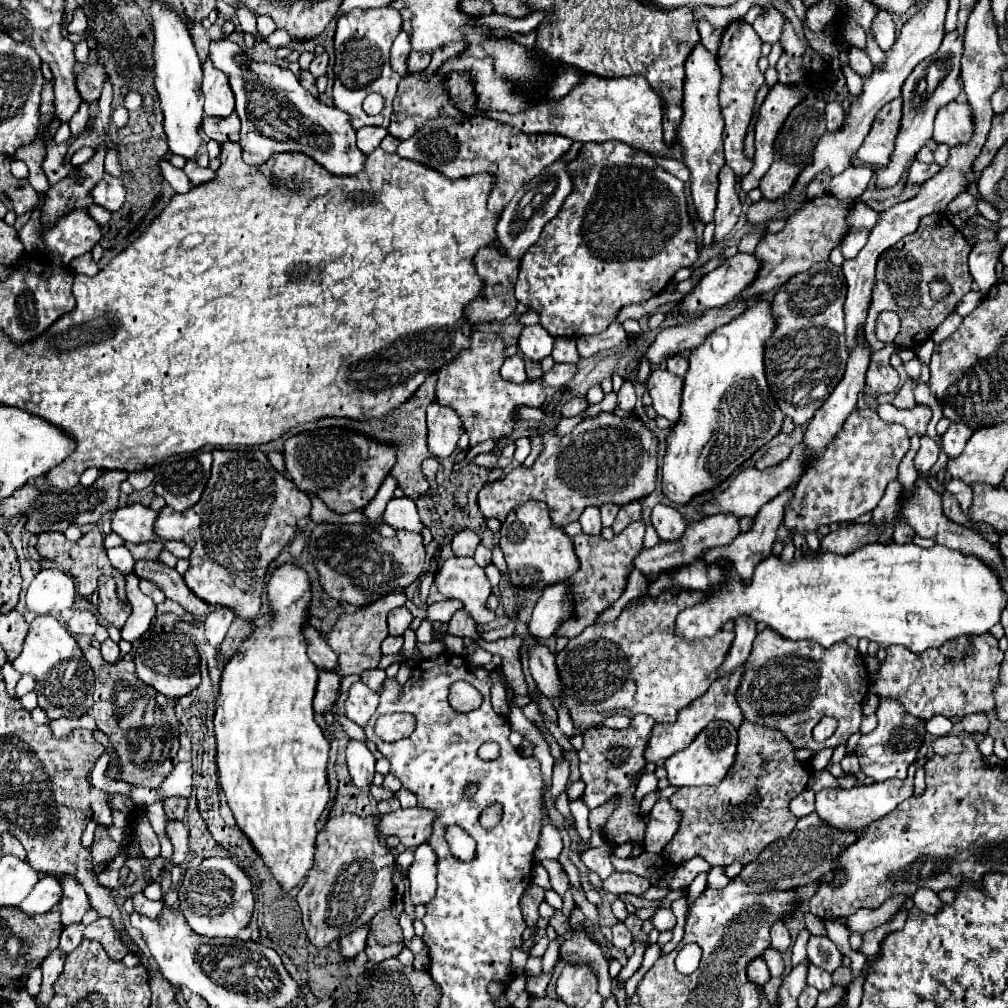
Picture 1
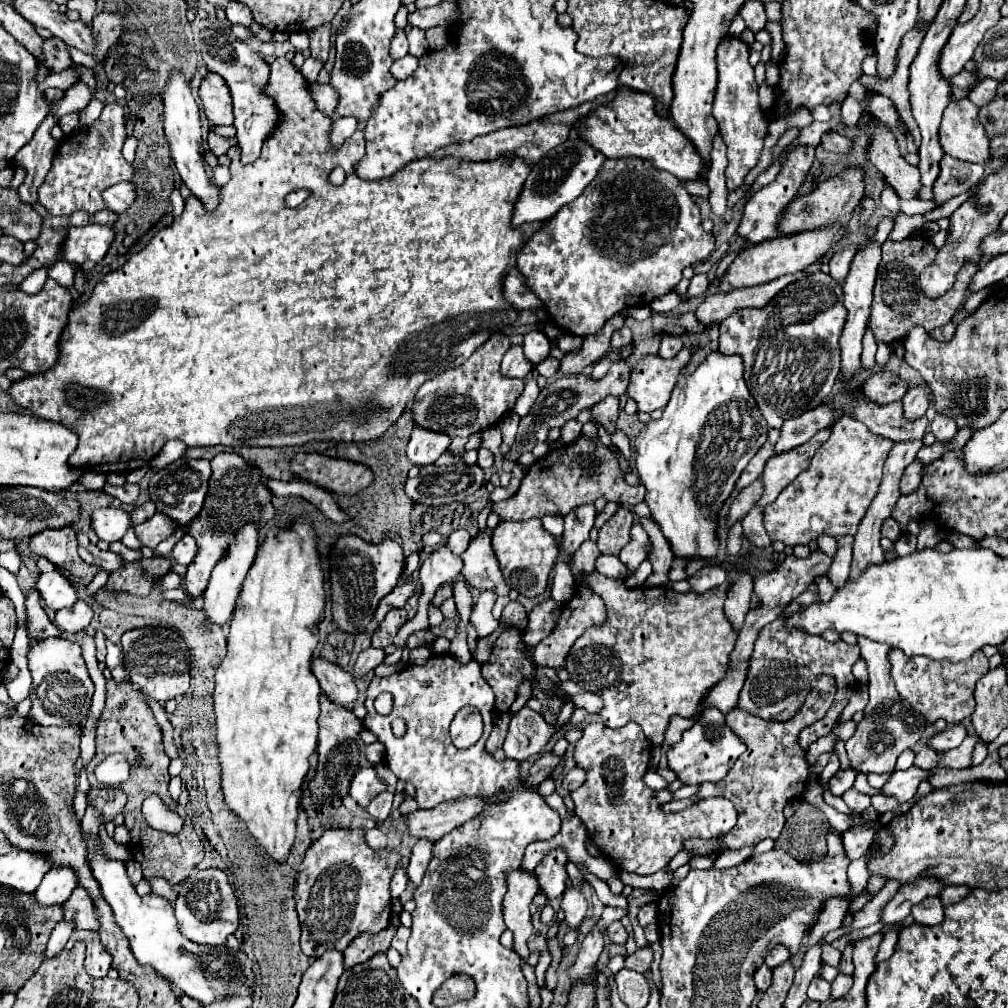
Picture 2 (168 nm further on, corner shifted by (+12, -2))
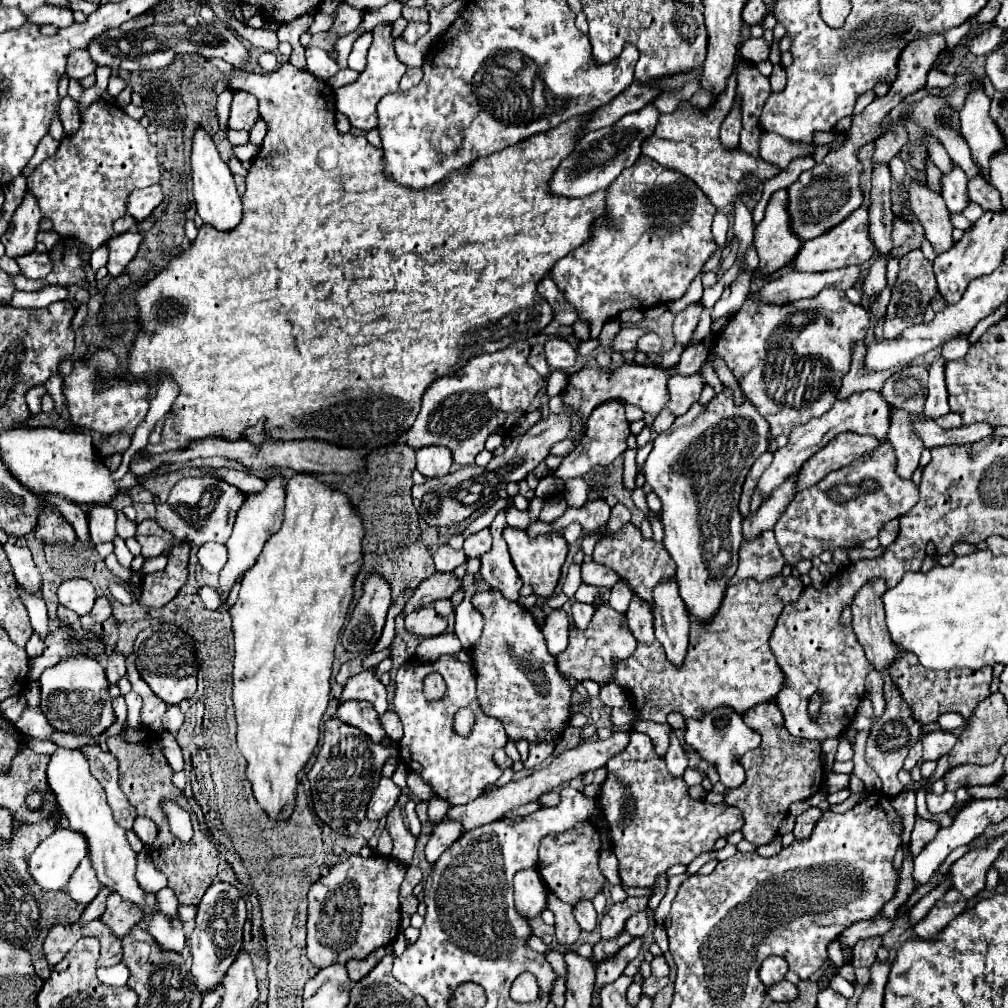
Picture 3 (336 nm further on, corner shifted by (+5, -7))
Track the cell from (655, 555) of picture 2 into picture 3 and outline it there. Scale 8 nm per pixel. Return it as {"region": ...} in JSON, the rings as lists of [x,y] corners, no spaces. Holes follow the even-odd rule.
{"region":[[[674,578],[654,590],[654,632],[672,664],[682,664],[688,650],[688,614]]]}

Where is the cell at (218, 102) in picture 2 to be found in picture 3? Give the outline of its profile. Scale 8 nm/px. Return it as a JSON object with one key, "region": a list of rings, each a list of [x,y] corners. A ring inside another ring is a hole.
{"region":[[[234,90],[228,128],[250,130],[256,120],[258,120],[258,100],[244,90]]]}

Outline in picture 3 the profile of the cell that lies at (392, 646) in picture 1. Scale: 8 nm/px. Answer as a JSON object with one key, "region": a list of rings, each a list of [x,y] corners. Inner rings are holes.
{"region":[[[376,666],[362,670],[360,674],[352,676],[348,680],[348,684],[344,686],[344,692],[340,696],[340,700],[366,700],[374,706],[374,710],[378,714],[384,714],[388,710],[388,702],[386,702],[386,688],[384,684],[376,678]]]}

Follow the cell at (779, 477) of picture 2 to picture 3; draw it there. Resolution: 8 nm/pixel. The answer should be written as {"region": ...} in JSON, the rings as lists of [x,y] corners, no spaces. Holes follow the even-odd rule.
{"region":[[[844,432],[844,434],[836,436],[830,444],[826,444],[810,460],[806,460],[804,466],[798,470],[796,490],[814,486],[832,470],[838,470],[838,468],[850,464],[852,460],[856,460],[856,456],[862,456],[864,452],[868,452],[876,446],[880,446],[880,442],[872,436],[860,436],[854,432]]]}

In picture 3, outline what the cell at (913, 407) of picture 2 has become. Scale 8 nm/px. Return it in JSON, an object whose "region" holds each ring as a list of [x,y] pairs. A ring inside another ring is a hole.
{"region":[[[938,358],[928,368],[930,382],[928,382],[928,398],[924,404],[924,416],[928,420],[936,420],[950,410],[948,392],[946,392],[946,384],[944,384],[944,364],[946,364],[946,360]]]}

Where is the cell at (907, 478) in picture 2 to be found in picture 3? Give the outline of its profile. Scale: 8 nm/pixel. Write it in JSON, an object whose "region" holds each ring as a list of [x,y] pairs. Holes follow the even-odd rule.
{"region":[[[884,442],[880,448],[856,458],[852,464],[830,472],[812,488],[798,492],[774,526],[786,562],[796,564],[802,558],[814,558],[824,550],[832,552],[840,546],[860,546],[860,542],[878,536],[888,520],[906,514],[918,502],[920,492],[912,480],[898,478],[894,468],[896,456],[892,444]]]}

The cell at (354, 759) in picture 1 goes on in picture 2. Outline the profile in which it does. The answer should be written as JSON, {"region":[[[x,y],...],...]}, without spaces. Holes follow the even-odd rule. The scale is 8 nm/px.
{"region":[[[363,765],[361,771],[357,771],[357,775],[351,781],[351,793],[349,795],[357,801],[359,807],[365,809],[371,803],[371,799],[383,791],[387,791],[387,781],[377,775],[375,767]]]}

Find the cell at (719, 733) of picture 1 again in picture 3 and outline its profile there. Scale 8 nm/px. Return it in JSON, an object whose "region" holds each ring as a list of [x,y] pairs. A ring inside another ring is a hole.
{"region":[[[716,708],[702,716],[700,720],[686,720],[686,746],[692,748],[702,760],[714,764],[720,782],[726,788],[738,788],[744,782],[744,768],[740,764],[740,756],[744,756],[748,750],[754,750],[760,744],[760,736],[750,730],[744,722],[742,716],[732,712],[730,708]]]}

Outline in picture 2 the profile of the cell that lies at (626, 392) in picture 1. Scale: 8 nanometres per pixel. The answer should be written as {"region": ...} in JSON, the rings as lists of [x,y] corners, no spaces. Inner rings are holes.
{"region":[[[605,397],[601,403],[591,407],[591,421],[605,427],[609,433],[615,431],[617,417],[619,417],[619,399]]]}

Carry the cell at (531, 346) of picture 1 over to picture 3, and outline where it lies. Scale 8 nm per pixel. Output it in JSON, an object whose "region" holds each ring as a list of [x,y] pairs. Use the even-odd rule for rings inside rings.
{"region":[[[550,338],[544,344],[544,354],[550,370],[568,370],[576,362],[576,350],[562,338]]]}

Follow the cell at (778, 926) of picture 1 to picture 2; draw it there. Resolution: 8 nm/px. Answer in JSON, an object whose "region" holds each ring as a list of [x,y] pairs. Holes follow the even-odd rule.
{"region":[[[773,947],[773,949],[767,953],[767,957],[765,957],[765,965],[771,967],[771,969],[775,969],[777,965],[785,963],[787,959],[789,959],[787,947]]]}

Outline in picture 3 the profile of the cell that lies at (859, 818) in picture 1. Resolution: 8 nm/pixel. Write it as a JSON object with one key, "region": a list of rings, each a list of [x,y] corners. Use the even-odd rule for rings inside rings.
{"region":[[[998,756],[996,762],[988,764],[988,766],[976,766],[976,764],[954,766],[944,774],[946,790],[954,792],[958,786],[992,784],[1002,774],[1002,762],[1004,762],[1004,756]]]}

